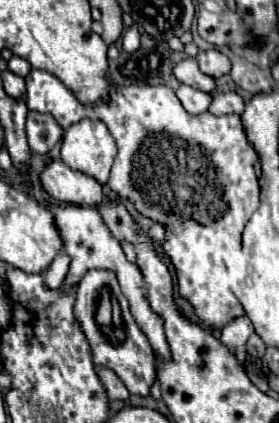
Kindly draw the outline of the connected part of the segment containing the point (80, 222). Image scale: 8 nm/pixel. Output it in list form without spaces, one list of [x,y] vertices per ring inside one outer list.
[[[46,205],[46,209],[50,209],[50,213],[54,215],[54,225],[56,225],[58,233],[62,237],[62,251],[72,257],[70,271],[64,279],[64,289],[70,289],[72,285],[76,285],[80,281],[80,277],[86,273],[86,269],[92,269],[92,267],[98,269],[98,265],[100,265],[100,269],[114,271],[118,281],[120,281],[124,297],[130,301],[130,311],[132,311],[136,323],[140,325],[140,329],[148,337],[148,341],[150,341],[152,349],[156,351],[156,355],[168,359],[170,349],[168,349],[166,335],[164,335],[164,325],[162,325],[164,321],[150,309],[148,299],[146,299],[146,289],[142,285],[140,271],[136,269],[136,265],[126,261],[120,243],[112,237],[112,233],[104,225],[100,213],[94,207],[78,207],[78,205]]]

